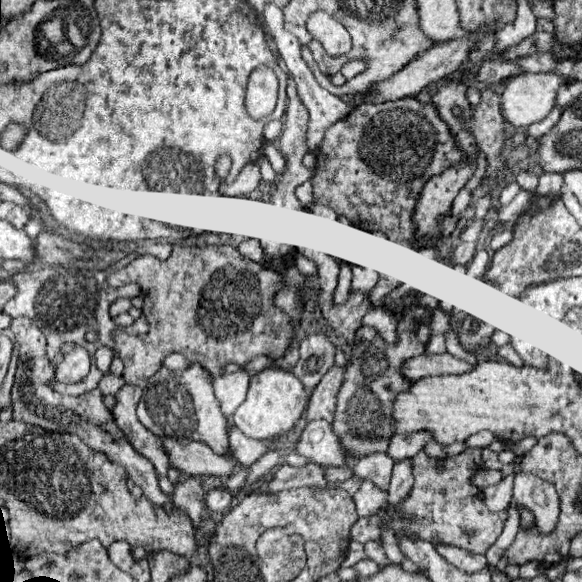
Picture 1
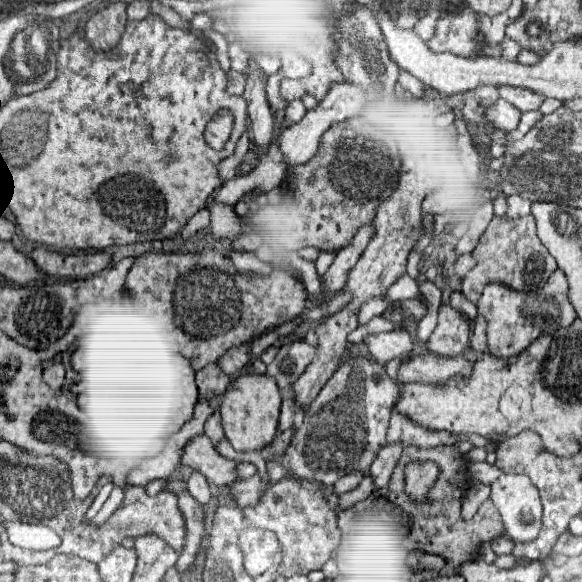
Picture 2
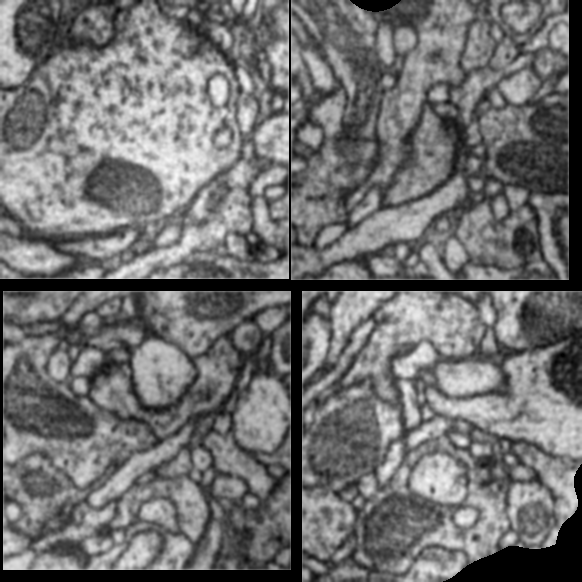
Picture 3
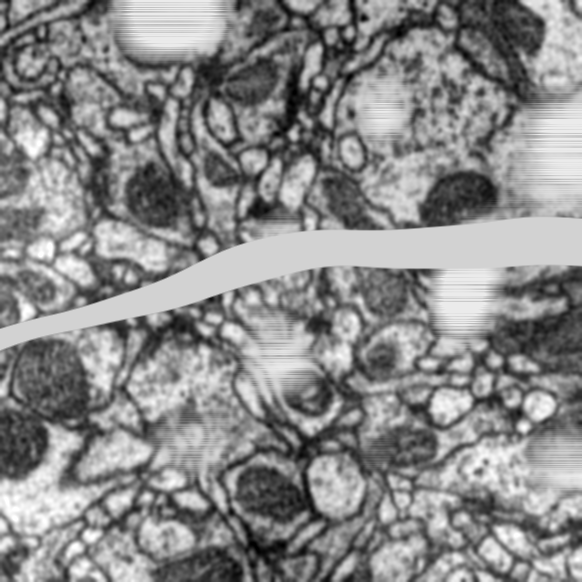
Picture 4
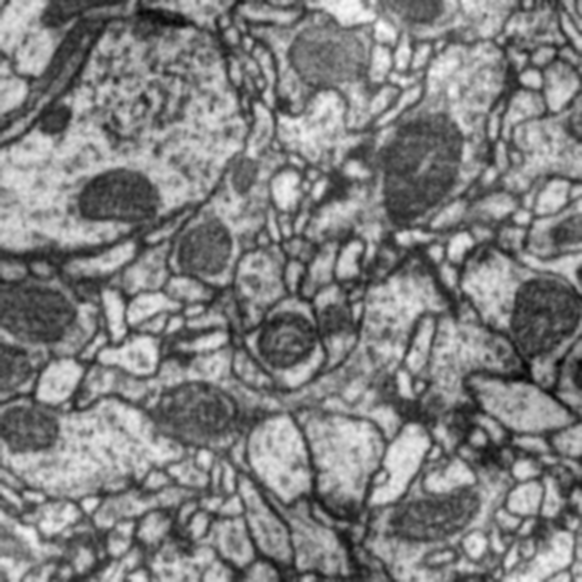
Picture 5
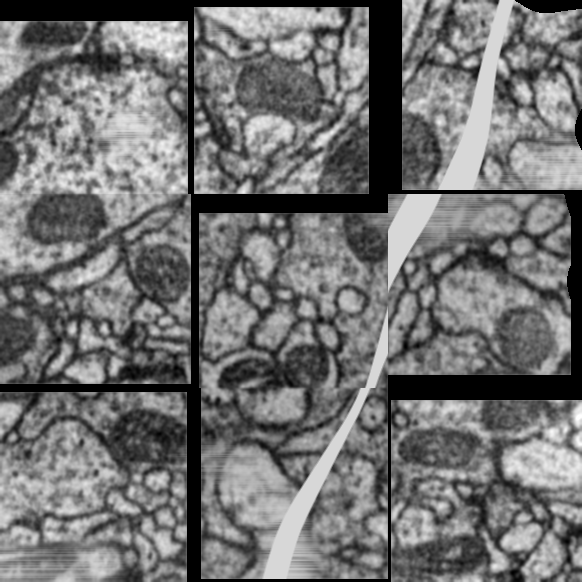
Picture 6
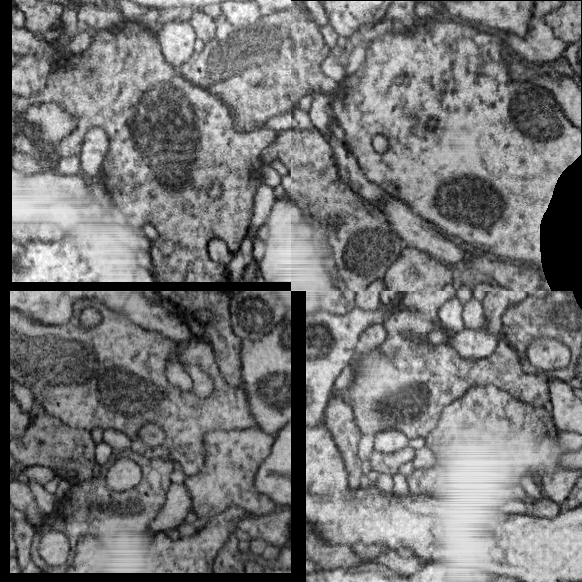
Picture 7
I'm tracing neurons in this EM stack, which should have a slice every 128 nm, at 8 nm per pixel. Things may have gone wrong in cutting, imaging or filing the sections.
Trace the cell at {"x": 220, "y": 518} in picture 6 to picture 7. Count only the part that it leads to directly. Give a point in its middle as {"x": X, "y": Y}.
{"x": 338, "y": 420}

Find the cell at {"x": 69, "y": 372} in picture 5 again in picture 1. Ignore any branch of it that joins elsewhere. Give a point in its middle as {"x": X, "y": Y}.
{"x": 76, "y": 367}

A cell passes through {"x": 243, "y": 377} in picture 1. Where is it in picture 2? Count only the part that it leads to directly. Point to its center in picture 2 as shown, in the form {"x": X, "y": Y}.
{"x": 158, "y": 468}

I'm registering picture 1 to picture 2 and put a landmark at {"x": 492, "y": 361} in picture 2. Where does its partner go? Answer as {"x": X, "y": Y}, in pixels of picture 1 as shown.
{"x": 517, "y": 364}

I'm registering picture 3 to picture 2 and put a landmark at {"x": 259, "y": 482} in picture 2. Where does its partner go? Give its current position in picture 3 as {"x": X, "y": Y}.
{"x": 261, "y": 470}

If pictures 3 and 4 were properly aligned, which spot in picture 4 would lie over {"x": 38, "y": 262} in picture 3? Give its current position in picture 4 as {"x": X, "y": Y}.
{"x": 551, "y": 308}

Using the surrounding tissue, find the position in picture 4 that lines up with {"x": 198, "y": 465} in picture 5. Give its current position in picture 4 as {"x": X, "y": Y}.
{"x": 405, "y": 498}

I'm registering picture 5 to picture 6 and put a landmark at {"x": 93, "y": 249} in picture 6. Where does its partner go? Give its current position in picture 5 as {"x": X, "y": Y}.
{"x": 139, "y": 230}

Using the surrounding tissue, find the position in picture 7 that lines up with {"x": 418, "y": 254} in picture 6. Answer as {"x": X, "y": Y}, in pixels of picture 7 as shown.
{"x": 148, "y": 225}

